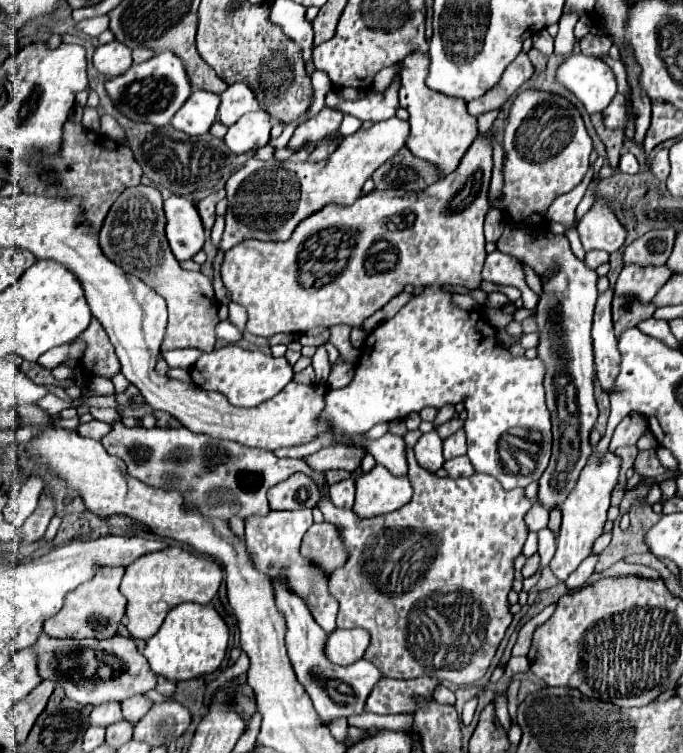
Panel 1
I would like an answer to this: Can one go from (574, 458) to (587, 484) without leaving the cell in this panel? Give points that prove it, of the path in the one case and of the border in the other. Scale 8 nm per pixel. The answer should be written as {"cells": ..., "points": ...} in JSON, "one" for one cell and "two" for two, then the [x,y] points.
{"cells":"two","points":[[560,509],[568,495],[574,490],[581,472],[588,464],[588,459],[594,451]]}

